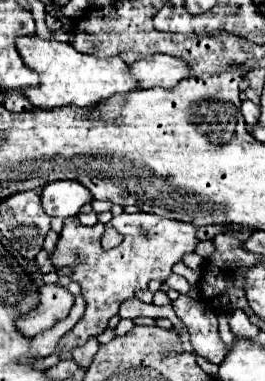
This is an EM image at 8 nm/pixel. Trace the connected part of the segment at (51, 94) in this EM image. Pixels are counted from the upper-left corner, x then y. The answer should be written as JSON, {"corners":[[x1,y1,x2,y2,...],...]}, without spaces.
{"corners":[[22,36,16,42,16,50,22,62,38,72,40,82,36,88,22,88,22,96,34,104,34,108,52,110,60,106,76,106,80,110,92,110,94,104,106,100,114,94,132,92,138,84,130,76,130,68,118,56,112,58,94,58,88,54,76,52,70,44,62,44,56,40,42,40,38,36]]}

